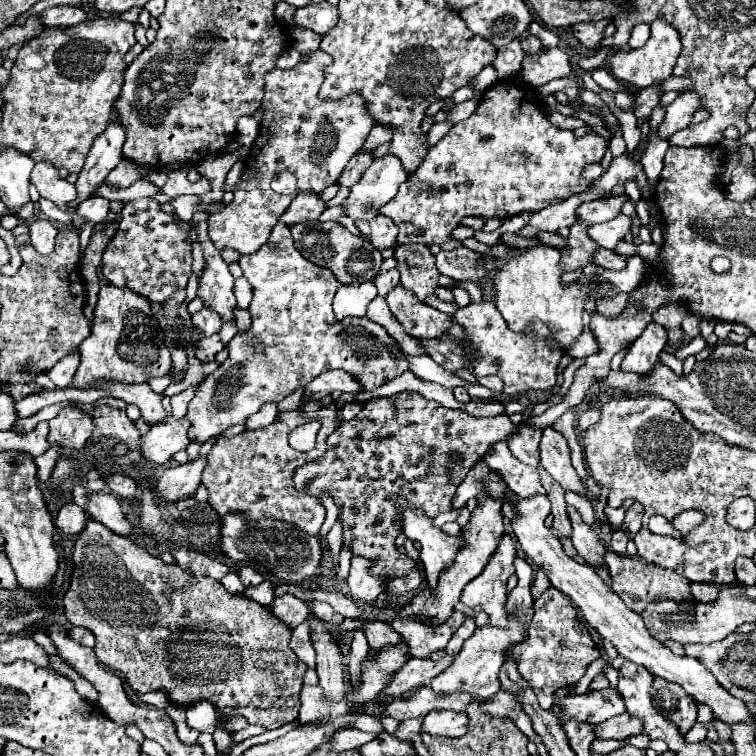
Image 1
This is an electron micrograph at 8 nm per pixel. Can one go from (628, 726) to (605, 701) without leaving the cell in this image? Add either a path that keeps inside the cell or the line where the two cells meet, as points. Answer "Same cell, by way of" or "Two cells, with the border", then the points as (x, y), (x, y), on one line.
Two cells, with the border (595, 726), (597, 724), (603, 723), (604, 721), (607, 721), (608, 719), (611, 719), (612, 717), (627, 712)

